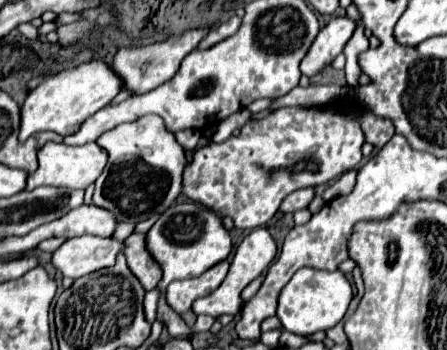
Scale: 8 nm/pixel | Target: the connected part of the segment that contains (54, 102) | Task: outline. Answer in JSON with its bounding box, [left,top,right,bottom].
[20,58,124,142]

